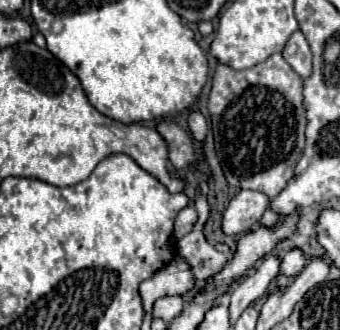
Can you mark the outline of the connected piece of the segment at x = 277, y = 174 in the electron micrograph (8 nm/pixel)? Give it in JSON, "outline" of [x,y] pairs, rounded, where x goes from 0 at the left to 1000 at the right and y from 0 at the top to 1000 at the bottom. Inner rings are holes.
{"outline":[[[800,164],[782,188],[747,200],[747,206],[724,206],[724,212],[688,212],[665,194],[635,200],[629,212],[629,236],[624,236],[624,279],[612,297],[612,339],[618,339],[618,364],[624,364],[624,400],[629,400],[629,430],[635,430],[635,473],[647,479],[653,515],[665,527],[665,545],[676,564],[688,570],[735,570],[735,576],[759,576],[788,588],[794,600],[812,600],[841,558],[865,539],[865,503],[871,491],[888,479],[894,467],[894,442],[900,442],[900,376],[906,376],[906,352],[900,352],[900,321],[894,321],[894,242],[859,212],[859,200],[829,176],[829,164]]]}

